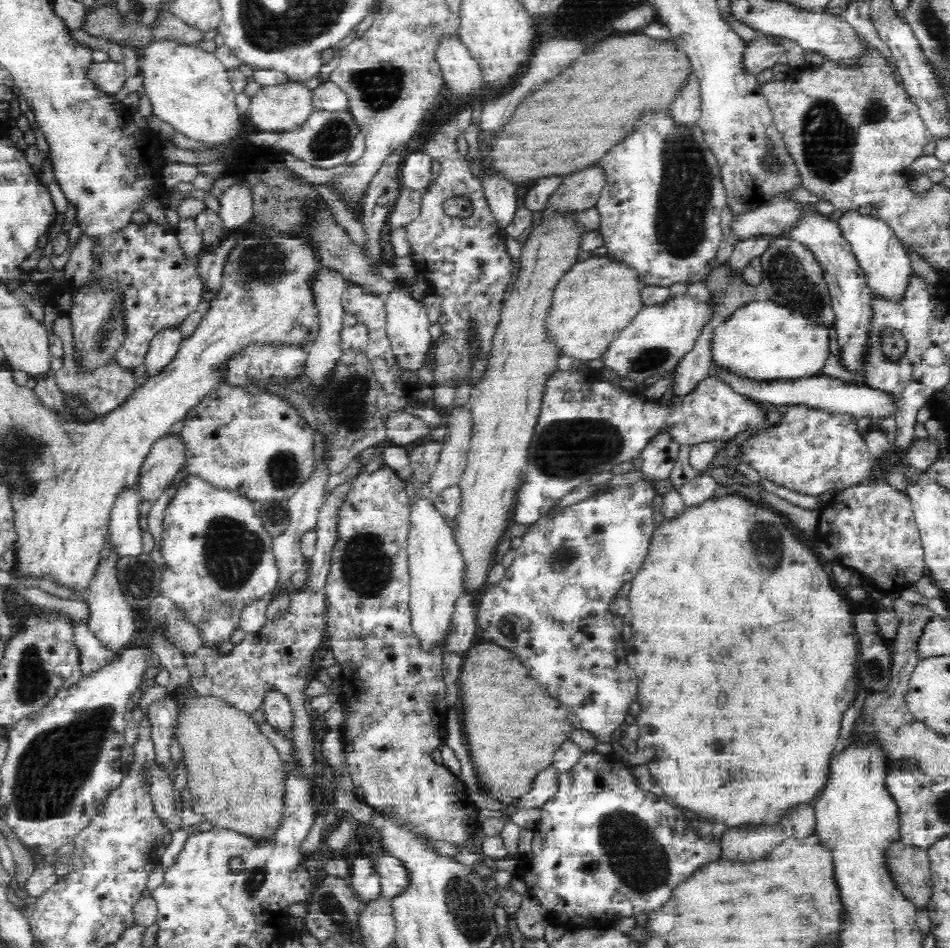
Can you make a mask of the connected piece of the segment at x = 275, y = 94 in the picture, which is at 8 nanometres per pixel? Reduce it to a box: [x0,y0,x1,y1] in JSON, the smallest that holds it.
[246,81,312,133]

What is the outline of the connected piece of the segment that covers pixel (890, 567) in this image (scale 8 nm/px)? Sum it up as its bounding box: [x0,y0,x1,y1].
[816,478,926,596]

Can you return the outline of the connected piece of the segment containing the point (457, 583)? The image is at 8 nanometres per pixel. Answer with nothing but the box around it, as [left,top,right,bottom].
[406,483,464,651]

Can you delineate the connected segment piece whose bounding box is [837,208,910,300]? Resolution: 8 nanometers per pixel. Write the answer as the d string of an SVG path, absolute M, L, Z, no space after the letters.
M858 208L844 210L837 223L844 238L849 242L859 265L864 269L869 288L887 298L894 300L900 298L900 294L904 292L906 280L908 280L910 261L907 249L892 227L878 215L872 216L869 212L861 214Z

